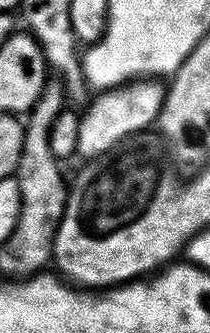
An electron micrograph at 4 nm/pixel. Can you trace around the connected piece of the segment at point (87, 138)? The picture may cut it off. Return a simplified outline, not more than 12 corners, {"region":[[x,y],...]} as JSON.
{"region":[[134,79],[81,114],[78,153],[101,157],[159,120],[164,85]]}

